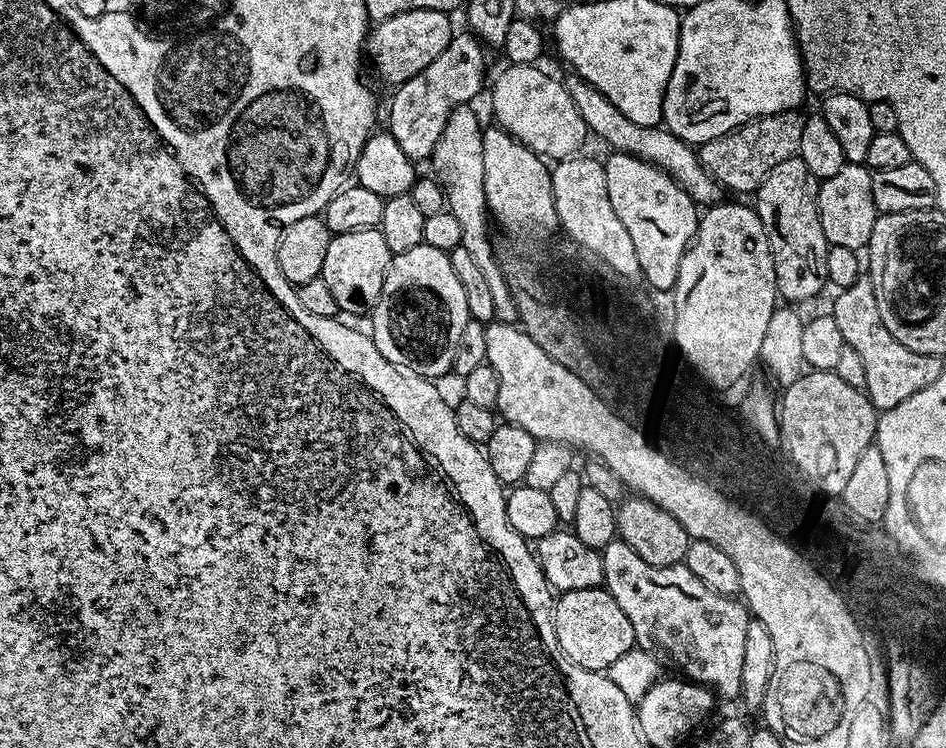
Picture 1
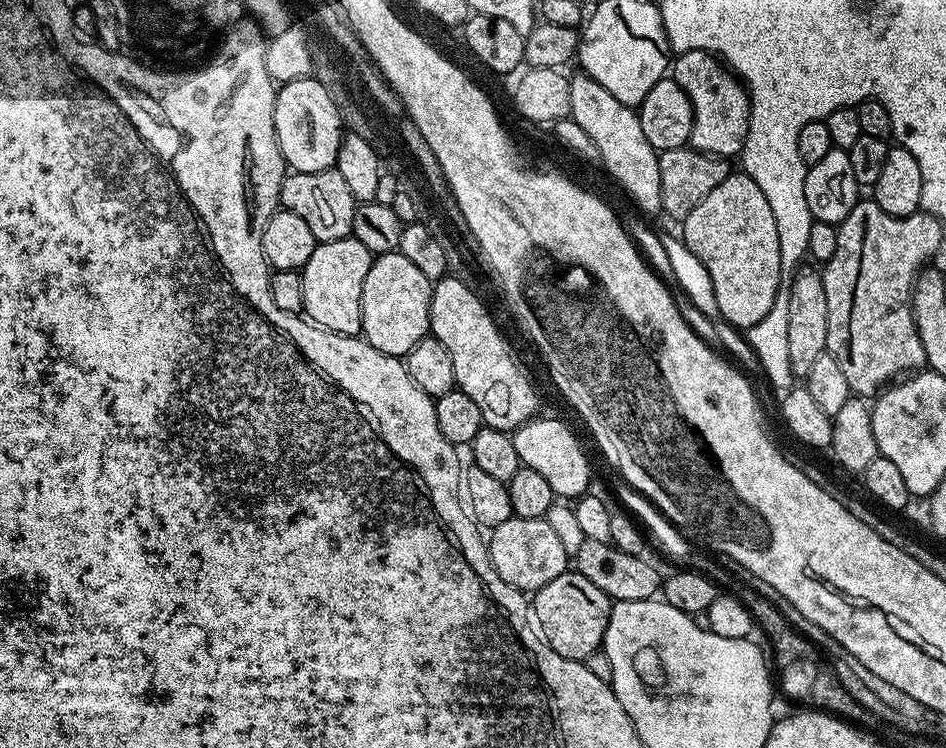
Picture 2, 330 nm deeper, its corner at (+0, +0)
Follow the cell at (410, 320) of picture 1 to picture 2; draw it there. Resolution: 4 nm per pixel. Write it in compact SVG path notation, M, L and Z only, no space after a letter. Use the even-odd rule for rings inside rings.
M397 250L382 252L373 259L370 274L366 274L366 283L362 286L362 336L374 350L382 350L382 354L390 354L401 358L407 357L408 351L423 336L430 332L430 302L432 301L433 281L418 270L409 258Z

